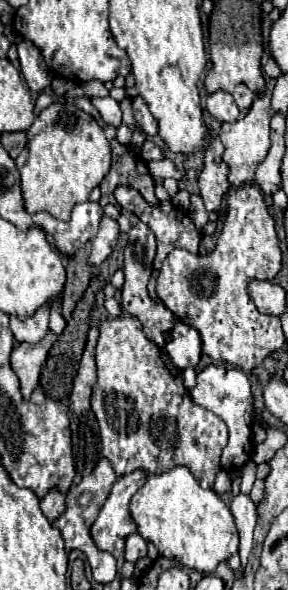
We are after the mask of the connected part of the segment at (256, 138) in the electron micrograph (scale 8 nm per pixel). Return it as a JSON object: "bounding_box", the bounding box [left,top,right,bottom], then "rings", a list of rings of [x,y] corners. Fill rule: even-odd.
{"bounding_box":[219,92,271,188],"rings":[[[265,92],[255,98],[247,116],[243,116],[241,120],[235,120],[235,122],[221,124],[219,138],[225,146],[223,162],[229,166],[229,182],[235,188],[243,186],[243,184],[251,184],[255,180],[255,170],[269,152],[269,118],[271,118],[269,110],[271,110],[271,92]]]}

